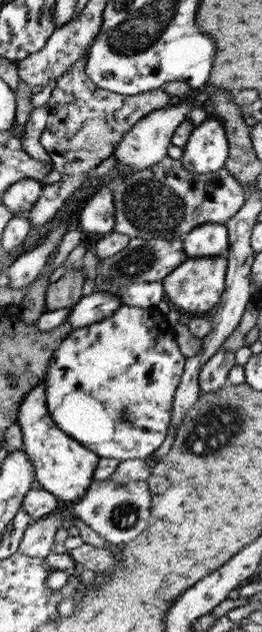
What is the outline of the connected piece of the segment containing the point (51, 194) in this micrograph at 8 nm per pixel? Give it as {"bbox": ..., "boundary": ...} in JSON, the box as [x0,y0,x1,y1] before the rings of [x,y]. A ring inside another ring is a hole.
{"bbox":[26,46,175,229],"boundary":[[[90,46],[81,54],[81,58],[73,63],[59,79],[47,101],[49,119],[43,131],[40,143],[53,161],[53,170],[59,171],[63,178],[56,183],[43,187],[43,194],[26,217],[31,220],[33,229],[42,227],[51,221],[57,211],[63,207],[66,199],[87,179],[87,173],[93,171],[115,151],[115,147],[130,129],[149,113],[166,108],[175,101],[161,88],[146,91],[140,94],[124,96],[97,87],[93,80],[85,73]]]}

